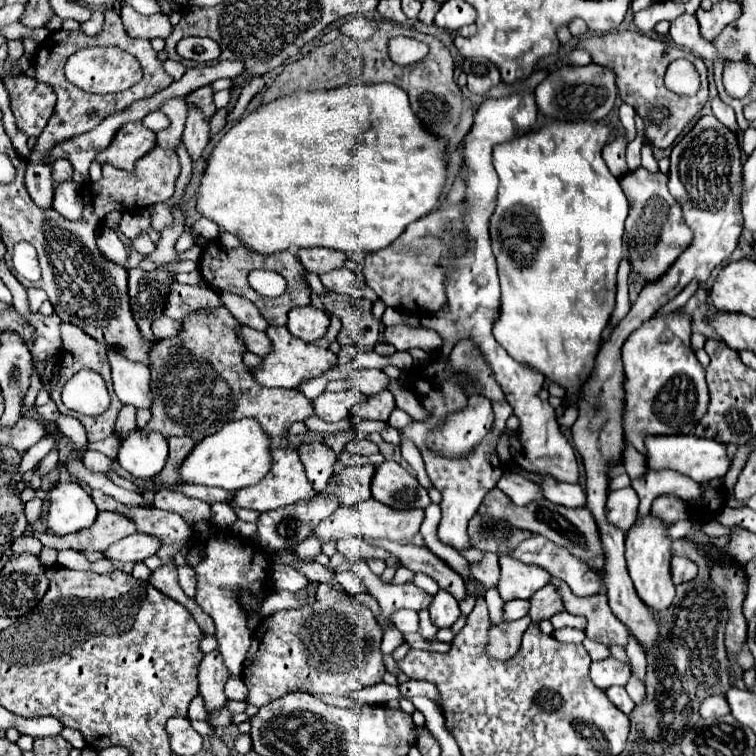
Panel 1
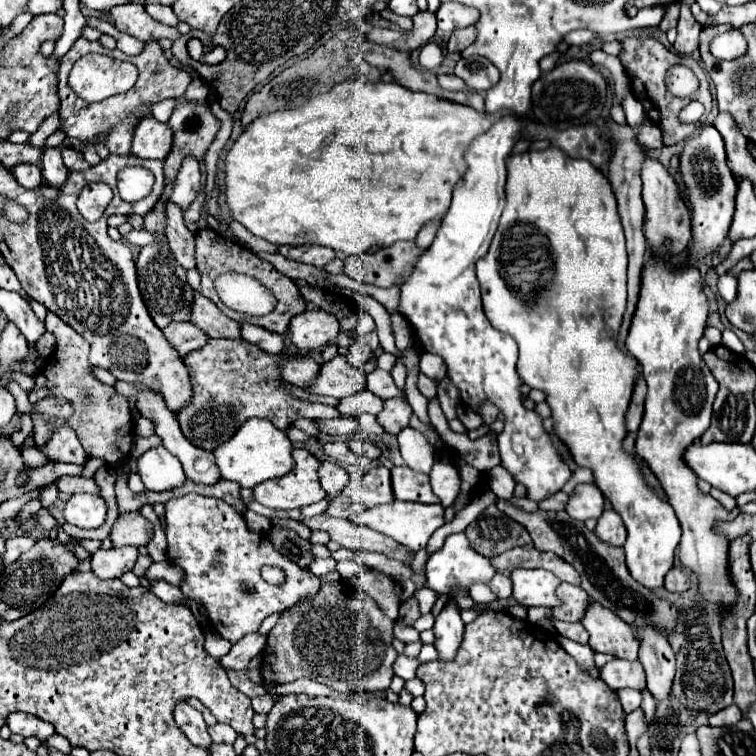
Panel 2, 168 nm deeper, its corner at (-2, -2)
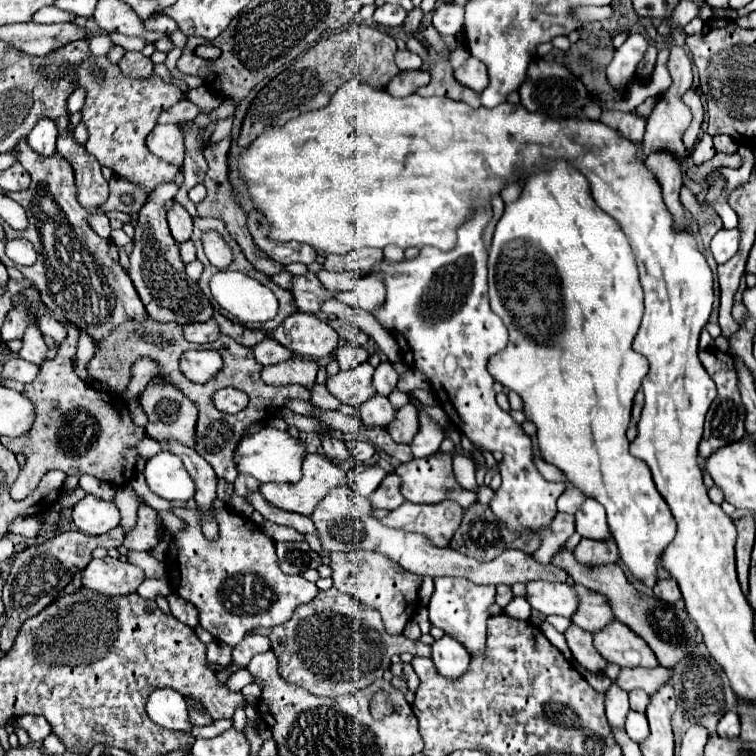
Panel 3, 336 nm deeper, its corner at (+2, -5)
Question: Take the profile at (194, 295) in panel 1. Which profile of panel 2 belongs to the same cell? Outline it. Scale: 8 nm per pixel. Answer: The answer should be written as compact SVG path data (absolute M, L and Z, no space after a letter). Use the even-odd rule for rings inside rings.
M197 292L197 302L193 302L193 318L195 326L201 326L211 338L241 338L241 328L235 320L227 318L209 298Z

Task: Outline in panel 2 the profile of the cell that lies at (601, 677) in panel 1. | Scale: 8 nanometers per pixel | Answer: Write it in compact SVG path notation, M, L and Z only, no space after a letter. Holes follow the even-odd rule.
M611 660L601 668L601 680L613 688L635 688L643 690L645 688L645 670L641 662L625 662L625 660Z

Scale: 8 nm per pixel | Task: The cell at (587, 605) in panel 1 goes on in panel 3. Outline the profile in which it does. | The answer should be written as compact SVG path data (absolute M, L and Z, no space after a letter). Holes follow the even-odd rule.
M611 621L601 633L593 633L595 649L619 667L657 667L659 661L649 645L627 625Z

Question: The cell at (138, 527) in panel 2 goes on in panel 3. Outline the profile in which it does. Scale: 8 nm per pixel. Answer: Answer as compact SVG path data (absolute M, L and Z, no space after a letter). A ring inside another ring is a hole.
M139 507L137 511L137 523L135 527L125 535L123 547L133 549L133 551L151 551L157 541L161 539L159 533L159 517L155 509L151 507Z

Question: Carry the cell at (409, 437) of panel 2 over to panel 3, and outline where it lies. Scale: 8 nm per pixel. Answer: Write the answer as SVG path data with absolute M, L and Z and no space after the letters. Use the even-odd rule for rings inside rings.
M419 413L419 422L419 433L413 437L409 445L413 459L421 459L437 453L443 441L443 429L435 421L431 421L431 417L427 417L425 413Z

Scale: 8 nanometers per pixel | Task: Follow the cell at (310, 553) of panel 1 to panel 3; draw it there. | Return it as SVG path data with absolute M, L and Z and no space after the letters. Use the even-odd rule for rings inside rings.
M265 521L263 523L263 531L276 542L300 542L305 541L305 535L291 529L291 527L281 527L277 523L271 523L271 521Z

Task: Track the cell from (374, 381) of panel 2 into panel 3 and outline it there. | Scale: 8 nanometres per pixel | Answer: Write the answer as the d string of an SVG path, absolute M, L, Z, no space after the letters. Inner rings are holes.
M389 361L385 363L379 363L379 367L375 369L375 375L373 375L373 387L377 393L381 395L389 395L397 385L397 373L393 369L393 365Z

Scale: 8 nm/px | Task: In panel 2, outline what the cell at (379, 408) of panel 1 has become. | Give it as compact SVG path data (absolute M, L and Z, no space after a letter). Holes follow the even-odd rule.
M389 398L385 400L385 410L377 416L377 420L385 428L385 432L399 434L405 426L409 426L411 414L413 410L405 398Z

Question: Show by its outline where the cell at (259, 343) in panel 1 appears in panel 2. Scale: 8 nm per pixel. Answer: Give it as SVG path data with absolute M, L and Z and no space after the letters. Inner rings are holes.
M303 356L303 358L291 358L291 360L285 360L283 366L281 366L281 376L293 384L293 386L299 386L301 390L309 392L309 386L311 382L317 378L317 370L321 366L311 358L311 356Z

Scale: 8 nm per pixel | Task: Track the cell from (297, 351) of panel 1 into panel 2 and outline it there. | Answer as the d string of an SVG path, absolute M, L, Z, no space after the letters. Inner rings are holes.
M335 356L331 362L321 366L319 378L311 386L311 394L323 394L341 400L351 394L357 394L365 386L365 372L361 368L353 368L345 356Z

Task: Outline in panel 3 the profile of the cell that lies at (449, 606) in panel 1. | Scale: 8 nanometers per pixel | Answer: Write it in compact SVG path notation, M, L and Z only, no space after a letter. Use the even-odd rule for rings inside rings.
M449 635L437 639L431 645L431 659L433 659L437 671L447 677L463 675L469 665L469 653L457 639L453 639Z

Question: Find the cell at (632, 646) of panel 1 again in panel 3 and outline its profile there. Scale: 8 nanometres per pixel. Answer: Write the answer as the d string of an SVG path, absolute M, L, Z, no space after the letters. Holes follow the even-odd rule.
M629 711L627 723L625 723L625 731L627 731L627 735L629 735L635 743L645 741L645 737L649 737L649 723L647 723L645 713Z

